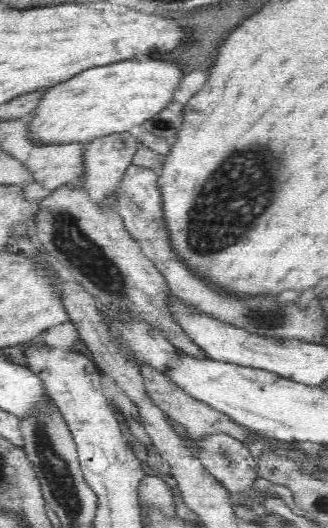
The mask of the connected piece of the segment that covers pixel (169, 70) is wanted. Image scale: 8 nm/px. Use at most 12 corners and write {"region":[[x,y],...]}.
{"region":[[154,58],[80,71],[41,95],[25,136],[70,145],[168,108],[183,78]]}

